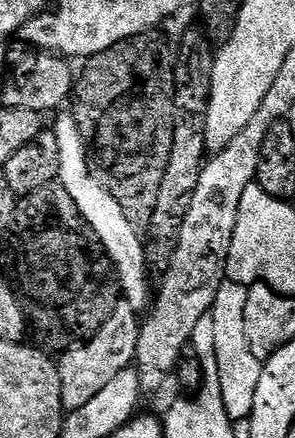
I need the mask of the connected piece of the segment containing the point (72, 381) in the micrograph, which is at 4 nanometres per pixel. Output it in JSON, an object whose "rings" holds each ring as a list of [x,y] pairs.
{"rings":[[[120,303],[115,306],[113,315],[105,319],[105,323],[92,337],[72,345],[60,356],[63,358],[58,358],[64,410],[85,407],[85,403],[89,403],[89,399],[93,399],[97,391],[105,388],[122,369],[128,368],[134,362],[140,324],[141,317],[137,310],[131,305]]]}

